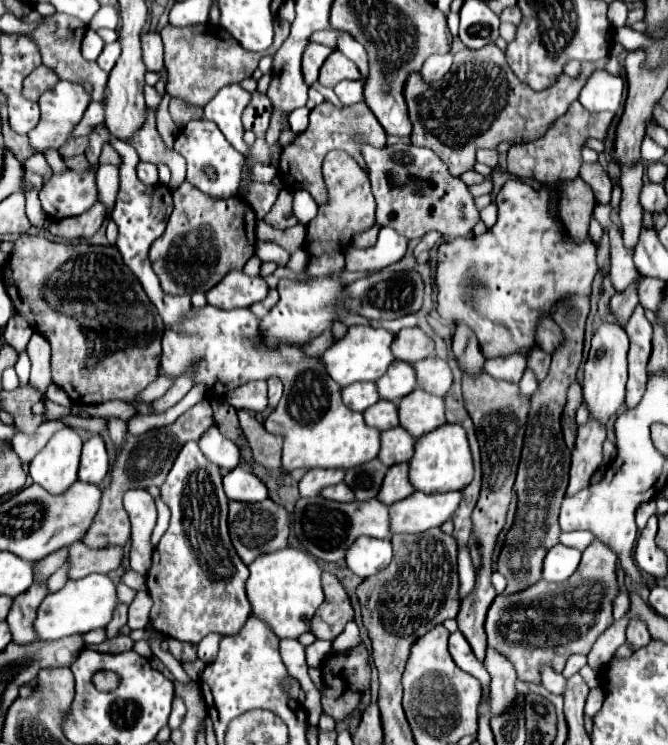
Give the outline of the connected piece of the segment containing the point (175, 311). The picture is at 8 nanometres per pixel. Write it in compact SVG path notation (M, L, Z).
M112 135L108 137L108 143L116 149L116 153L122 159L122 163L120 163L120 191L118 191L118 197L116 197L116 205L112 209L112 221L118 225L116 247L122 253L124 263L134 271L134 275L144 285L146 295L156 305L164 323L166 325L176 325L176 321L184 321L184 317L188 317L188 313L192 309L190 295L178 295L178 297L166 295L160 287L160 281L158 281L156 273L152 271L150 261L148 261L148 249L164 233L168 217L172 213L172 193L164 185L142 185L138 181L138 177L136 177L138 155L134 153L134 149L130 149L128 143L124 143L124 141L120 141Z

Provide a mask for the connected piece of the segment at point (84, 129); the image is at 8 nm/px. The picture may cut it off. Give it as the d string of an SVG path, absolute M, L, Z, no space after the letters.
M92 101L92 103L88 105L88 109L86 109L86 113L84 113L82 121L80 121L80 123L74 127L74 131L72 131L70 139L76 139L76 137L82 137L82 135L88 135L88 133L92 133L94 125L100 125L102 121L104 121L102 103L96 103L96 101Z

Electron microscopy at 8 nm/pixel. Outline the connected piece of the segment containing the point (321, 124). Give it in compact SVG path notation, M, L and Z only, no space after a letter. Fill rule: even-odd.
M324 101L322 105L314 107L310 111L308 129L304 133L300 133L294 143L290 143L288 147L282 149L278 175L282 179L284 189L290 189L290 191L306 189L318 205L326 203L328 201L328 189L326 189L326 183L324 183L324 177L322 177L322 161L324 161L328 151L332 151L332 149L346 151L366 171L364 159L360 157L360 151L352 141L354 133L360 133L374 147L384 147L386 145L386 131L382 129L382 125L376 121L372 111L364 103L356 103L356 105L350 105L350 107L336 107L328 101Z

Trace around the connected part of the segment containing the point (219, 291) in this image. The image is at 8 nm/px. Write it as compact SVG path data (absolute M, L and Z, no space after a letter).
M234 269L214 289L210 289L210 293L206 293L206 299L210 305L220 309L238 309L252 307L266 295L268 283L262 277L250 277L244 271Z

